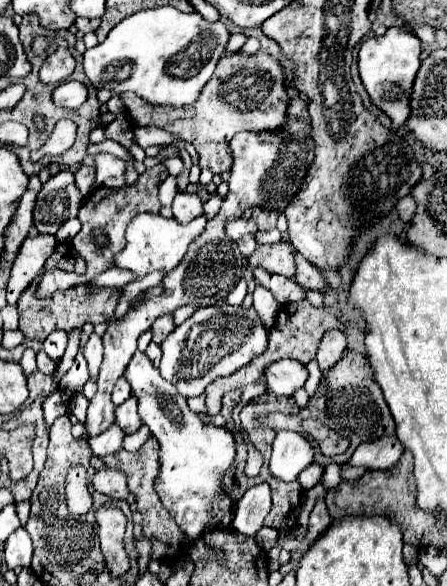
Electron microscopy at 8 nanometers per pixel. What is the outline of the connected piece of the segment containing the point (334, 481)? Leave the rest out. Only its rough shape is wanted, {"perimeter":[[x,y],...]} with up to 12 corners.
{"perimeter":[[328,465],[322,483],[328,487],[338,485],[338,465]]}

